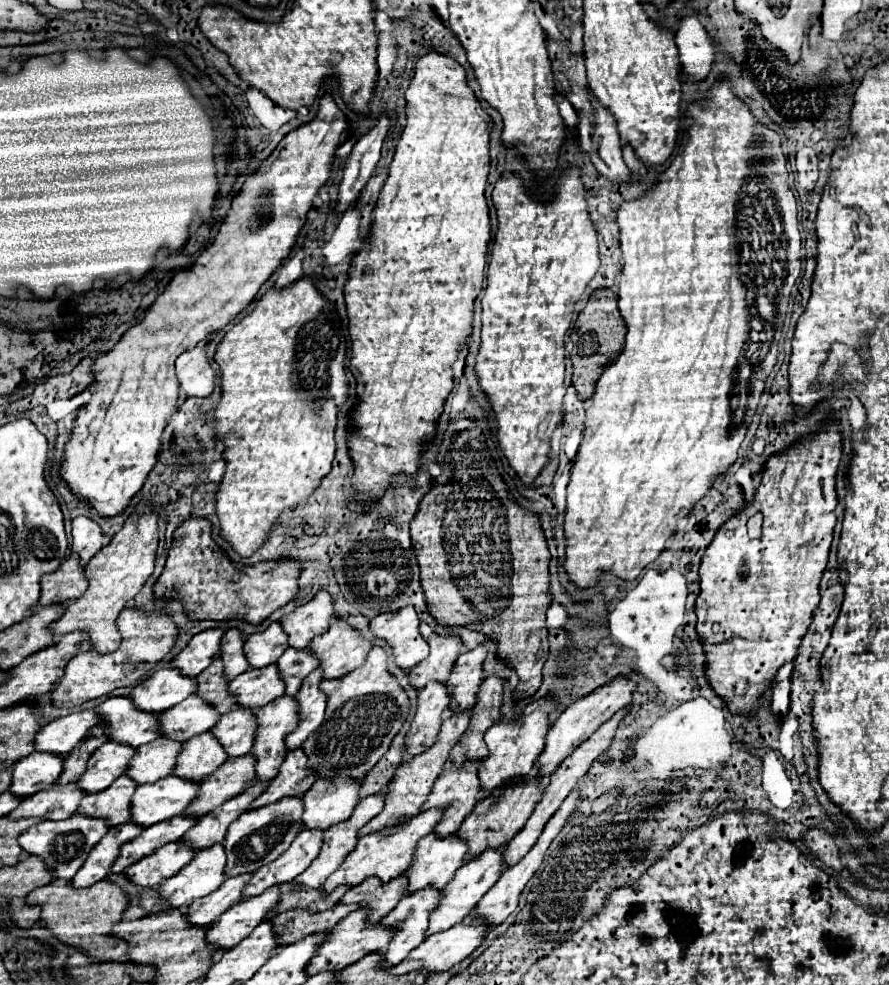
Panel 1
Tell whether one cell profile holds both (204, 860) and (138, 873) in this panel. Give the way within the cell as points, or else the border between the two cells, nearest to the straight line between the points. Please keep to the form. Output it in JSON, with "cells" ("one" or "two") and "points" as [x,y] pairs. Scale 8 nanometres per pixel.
{"cells":"two","points":[[158,886],[160,882],[170,879],[173,875],[179,873],[185,865],[188,865],[195,856],[195,852]]}

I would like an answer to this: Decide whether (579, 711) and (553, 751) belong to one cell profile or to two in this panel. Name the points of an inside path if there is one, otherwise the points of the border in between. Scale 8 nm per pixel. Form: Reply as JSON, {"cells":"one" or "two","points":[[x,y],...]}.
{"cells":"one","points":[[565,734]]}

